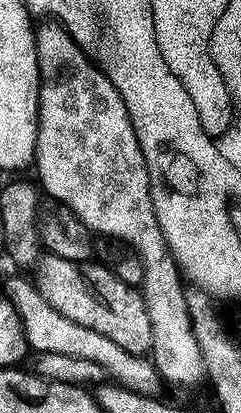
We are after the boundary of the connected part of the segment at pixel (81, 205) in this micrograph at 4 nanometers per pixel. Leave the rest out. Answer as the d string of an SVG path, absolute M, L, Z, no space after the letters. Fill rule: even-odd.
M45 22L53 24L45 24L36 29L37 37L37 65L39 66L39 74L41 75L41 85L37 91L37 151L35 153L35 169L37 168L36 179L39 181L40 187L43 189L46 197L54 196L52 199L58 204L64 204L66 208L71 209L76 216L82 220L89 228L89 231L94 234L102 232L105 236L114 236L114 241L127 244L135 250L135 254L139 254L139 258L145 267L143 274L143 282L139 285L139 291L145 297L145 305L147 306L147 318L151 318L151 334L153 335L153 346L151 349L151 359L157 367L157 375L162 381L170 380L173 384L197 384L200 380L206 379L205 363L203 362L203 354L199 350L199 342L193 333L191 326L191 318L187 310L187 298L185 297L186 287L183 285L183 274L178 267L173 255L169 253L167 242L163 238L163 230L159 226L159 222L155 218L155 210L153 209L153 199L149 193L149 175L147 174L147 166L143 158L143 150L137 141L137 135L133 129L133 120L127 114L127 106L123 102L123 98L119 94L119 90L113 83L109 81L108 76L100 67L97 68L91 61L85 57L85 52L80 48L78 41L71 35L68 27L57 25L57 22Z

